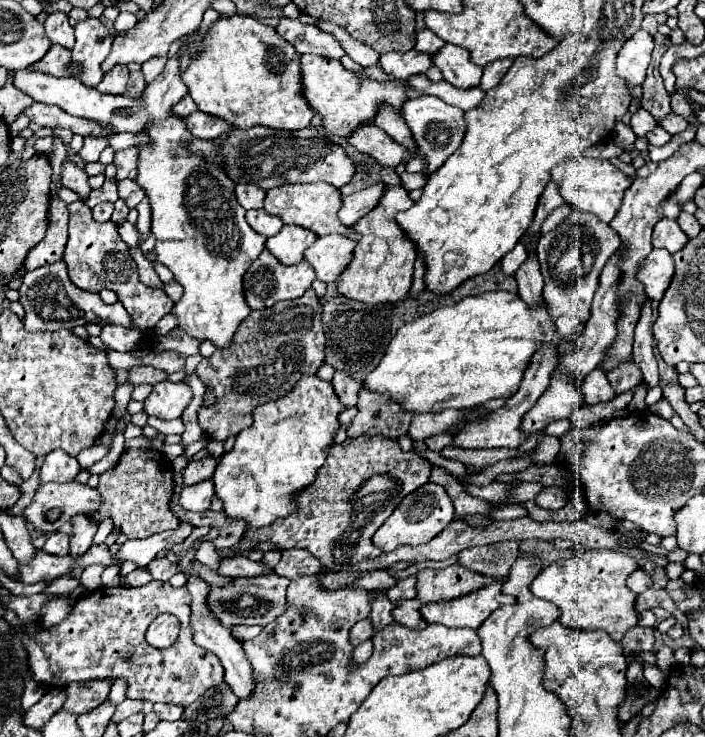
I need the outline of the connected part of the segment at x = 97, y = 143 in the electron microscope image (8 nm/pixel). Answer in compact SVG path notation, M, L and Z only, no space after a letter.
M87 136L85 138L85 144L83 148L79 150L79 156L81 160L87 164L87 162L97 162L99 160L99 154L101 150L107 146L107 140L99 138L99 136Z

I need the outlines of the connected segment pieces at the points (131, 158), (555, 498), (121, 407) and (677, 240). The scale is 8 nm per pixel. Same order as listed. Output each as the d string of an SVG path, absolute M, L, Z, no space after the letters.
M127 148L127 150L115 152L113 164L117 166L117 180L137 176L137 154L139 154L137 148Z
M546 487L536 498L536 504L546 510L559 510L568 503L564 489L559 487Z
M128 382L117 387L115 390L115 408L113 411L113 416L115 418L121 418L127 412L127 405L131 400L131 393L134 390L134 386Z
M659 220L657 228L653 228L653 246L655 248L665 248L671 254L679 252L687 244L685 232L679 228L677 220Z

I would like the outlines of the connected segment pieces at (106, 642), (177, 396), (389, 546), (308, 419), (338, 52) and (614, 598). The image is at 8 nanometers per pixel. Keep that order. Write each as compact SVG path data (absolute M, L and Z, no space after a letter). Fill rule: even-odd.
M149 582L139 588L97 588L93 592L83 594L69 616L51 630L41 630L35 638L23 638L23 644L29 652L29 664L33 670L33 678L47 686L67 686L71 682L89 682L89 680L117 680L123 678L127 682L127 698L141 698L151 702L169 702L179 706L189 706L197 698L201 698L209 688L223 682L223 668L219 658L210 651L193 642L193 631L190 624L191 595L185 588L175 588L169 582ZM161 612L177 614L183 626L181 638L165 650L153 648L145 642L145 630L149 622L153 622Z
M163 380L153 386L153 392L145 398L145 412L161 420L181 418L183 410L191 402L191 388L185 382L173 384Z
M423 484L421 488L417 488L417 492L411 492L393 512L393 516L389 516L389 520L385 520L385 524L375 532L373 542L383 550L383 552L391 552L401 544L425 544L431 538L435 538L445 526L449 526L455 518L455 508L453 502L449 500L447 492L443 486L439 484Z
M315 374L301 378L293 390L289 390L283 398L265 402L253 410L253 424L237 434L237 442L231 452L223 454L213 482L215 494L223 500L223 510L231 518L243 518L247 526L267 526L279 516L289 516L295 512L295 504L291 500L293 492L303 490L315 480L317 470L325 464L325 448L333 444L333 434L339 428L339 412L345 410L337 394L333 392L331 382L323 382Z
M281 16L275 32L277 36L293 44L299 54L317 54L317 56L335 58L335 60L345 56L343 46L339 44L339 40L333 34L323 32L319 26L303 24L297 18L293 20L293 18Z
M585 550L579 556L571 556L567 560L557 560L543 568L529 590L543 600L557 604L561 610L559 622L573 630L605 630L613 640L621 640L621 636L637 624L637 614L633 610L635 594L625 586L625 578L637 570L639 564L635 558L623 552L609 550Z

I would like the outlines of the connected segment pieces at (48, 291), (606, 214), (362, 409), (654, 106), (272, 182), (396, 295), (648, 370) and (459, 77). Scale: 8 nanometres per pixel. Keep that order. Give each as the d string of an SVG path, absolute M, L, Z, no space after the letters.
M59 260L55 264L47 264L35 270L29 270L19 286L19 304L25 310L25 330L27 332L55 332L55 330L73 330L75 326L83 326L87 322L97 324L119 324L119 326L131 326L131 318L125 312L121 302L115 302L111 306L103 304L99 294L79 290L67 276L65 262Z
M575 158L567 162L565 172L567 172L567 178L559 184L559 192L563 200L573 208L591 212L609 224L621 206L625 190L631 186L631 178L627 178L609 160L601 160L601 158Z
M361 390L359 402L357 402L357 416L347 426L347 436L357 438L361 434L381 434L381 436L393 436L401 438L407 434L411 418L409 412L405 412L399 404L391 402L387 396Z
M657 34L657 46L655 46L655 56L653 56L653 64L647 68L647 80L645 80L645 86L643 86L643 100L641 100L641 106L645 110L649 110L657 120L667 116L669 114L669 94L663 86L663 78L659 74L659 60L661 56L665 54L665 50L671 46L671 40Z
M249 128L249 130L231 130L227 140L221 142L223 170L235 182L255 184L263 190L277 188L283 184L295 182L327 182L335 188L345 186L353 172L355 164L347 156L347 152L333 144L321 128L303 128L297 132L273 130L273 128Z
M385 186L385 192L377 208L373 208L373 212L365 214L353 226L353 230L361 234L361 240L355 246L349 268L337 280L341 294L365 302L369 306L381 302L397 302L407 296L413 282L413 262L415 262L417 246L401 230L401 226L395 220L395 214L399 210L411 208L411 204L413 200L409 198L409 192L403 186Z
M651 300L643 306L641 318L635 328L633 362L641 368L643 380L649 388L659 386L659 372L657 372L655 354L653 354L653 334L651 334Z
M445 44L435 52L433 64L443 72L443 78L459 88L479 86L481 68L469 60L469 52L465 48L457 48L455 44Z

